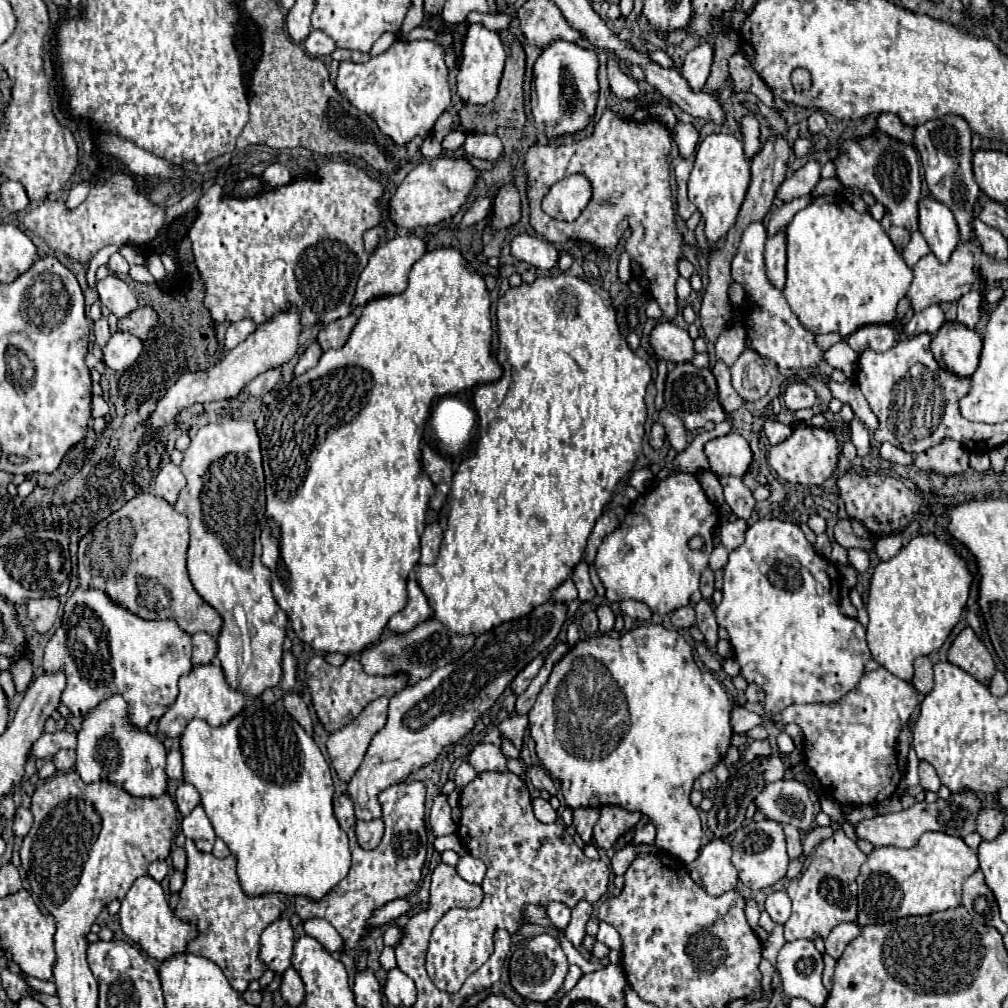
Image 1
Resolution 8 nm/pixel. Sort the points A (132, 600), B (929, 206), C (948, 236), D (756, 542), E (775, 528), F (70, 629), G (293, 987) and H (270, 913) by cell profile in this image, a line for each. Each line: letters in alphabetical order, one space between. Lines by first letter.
A
B C
D E
F
G
H

